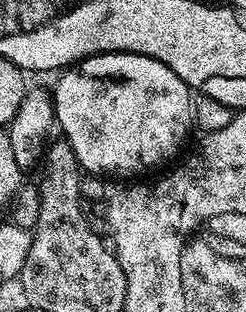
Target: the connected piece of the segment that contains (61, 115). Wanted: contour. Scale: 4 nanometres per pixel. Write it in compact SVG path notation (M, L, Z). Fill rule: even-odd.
M108 51L106 55L92 55L80 63L62 70L57 88L52 88L52 101L56 126L69 143L81 166L82 172L108 177L107 175L137 175L149 171L181 151L181 142L194 126L191 88L167 65L146 55L126 51Z

